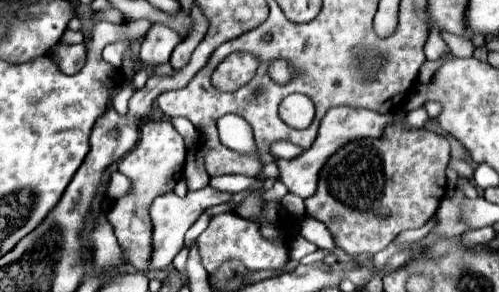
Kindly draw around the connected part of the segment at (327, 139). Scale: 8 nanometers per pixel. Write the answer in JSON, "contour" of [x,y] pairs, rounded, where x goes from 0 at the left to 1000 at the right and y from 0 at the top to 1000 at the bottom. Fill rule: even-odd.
{"contour":[[[665,366],[649,408],[641,414],[641,449],[637,449],[637,469],[633,483],[625,490],[621,510],[609,517],[609,531],[585,545],[585,551],[573,551],[573,545],[561,545],[557,551],[557,572],[561,572],[561,620],[573,627],[573,640],[581,647],[581,661],[605,675],[605,682],[617,682],[621,668],[633,661],[633,634],[637,634],[637,599],[649,572],[649,558],[681,510],[689,503],[689,490],[701,490],[705,476],[729,476],[729,469],[741,469],[741,476],[758,476],[766,455],[770,455],[770,435],[778,421],[790,421],[794,408],[794,387],[754,387],[754,380],[741,380],[741,373],[713,373],[713,366]]]}

